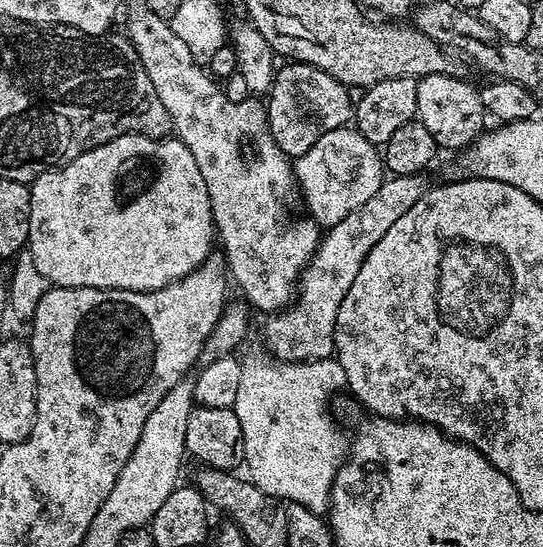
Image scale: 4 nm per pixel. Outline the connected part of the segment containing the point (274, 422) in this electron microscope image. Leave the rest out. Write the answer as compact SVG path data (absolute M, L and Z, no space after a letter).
M333 356L325 357L322 361L280 361L277 359L269 359L265 361L262 357L245 357L241 358L242 374L240 375L240 391L236 391L236 403L233 410L236 419L240 419L240 427L244 431L244 458L245 468L250 468L248 472L249 480L254 482L256 487L260 487L260 491L264 491L264 495L272 495L281 501L292 503L300 503L300 507L308 507L308 511L313 513L325 514L330 508L330 492L334 486L334 477L342 468L348 457L348 437L342 434L340 426L334 422L334 417L330 414L330 396L337 389L340 391L346 389L346 376L344 375L344 367L340 367L340 363Z

